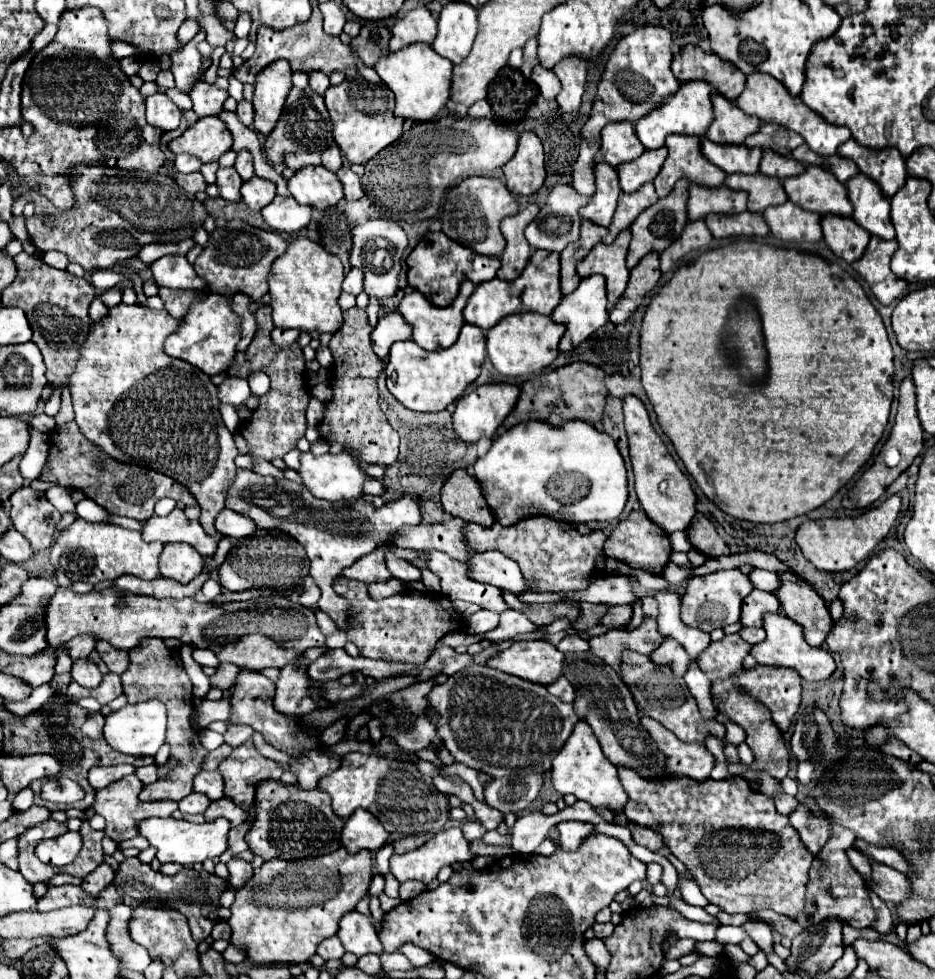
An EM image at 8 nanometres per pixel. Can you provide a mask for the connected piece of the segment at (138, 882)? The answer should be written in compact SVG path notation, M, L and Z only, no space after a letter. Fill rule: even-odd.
M125 858L119 864L119 870L115 872L115 880L113 880L117 892L121 892L123 904L137 908L137 906L151 906L155 908L157 904L167 904L173 910L181 910L191 926L191 934L197 942L203 942L211 930L213 924L217 922L219 914L217 914L217 898L221 896L219 890L227 890L227 882L221 880L215 874L209 872L197 872L197 870L181 870L175 876L165 876L161 872L155 872L149 864L143 864L139 858Z

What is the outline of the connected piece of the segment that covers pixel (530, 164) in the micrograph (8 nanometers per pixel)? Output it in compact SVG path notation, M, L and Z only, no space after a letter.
M523 132L515 156L503 166L507 188L513 194L533 194L545 182L543 144L535 132Z

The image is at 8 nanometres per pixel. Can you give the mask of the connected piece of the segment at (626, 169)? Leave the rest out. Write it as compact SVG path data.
M657 148L657 150L645 150L637 160L631 160L627 164L619 164L619 184L623 192L631 194L635 192L641 184L653 182L655 176L659 174L663 162L667 158L667 148Z

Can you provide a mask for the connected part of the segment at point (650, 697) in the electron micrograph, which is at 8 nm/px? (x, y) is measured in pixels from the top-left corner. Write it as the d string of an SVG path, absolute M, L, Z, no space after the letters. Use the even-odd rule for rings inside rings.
M623 650L621 654L621 678L631 690L635 704L639 712L655 718L661 722L665 728L669 728L679 740L683 742L705 742L709 734L717 738L725 738L725 726L719 724L717 720L703 720L697 708L697 702L693 700L693 694L689 688L685 688L683 678L673 676L669 666L659 666L651 660L651 656L633 652L633 650Z

